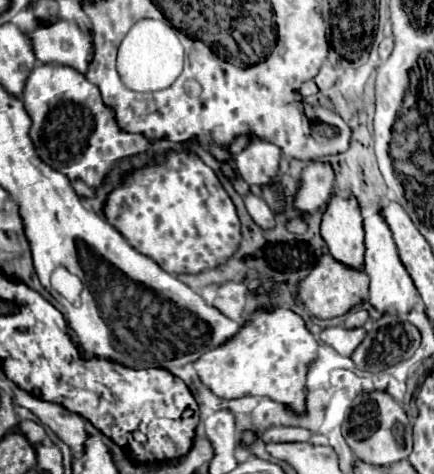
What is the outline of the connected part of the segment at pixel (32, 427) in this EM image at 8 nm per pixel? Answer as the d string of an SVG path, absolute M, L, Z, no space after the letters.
M21 420L19 426L21 426L21 432L27 436L27 440L29 440L33 446L45 442L47 432L45 432L45 428L43 428L41 424L37 424L37 422L33 422L33 420Z

